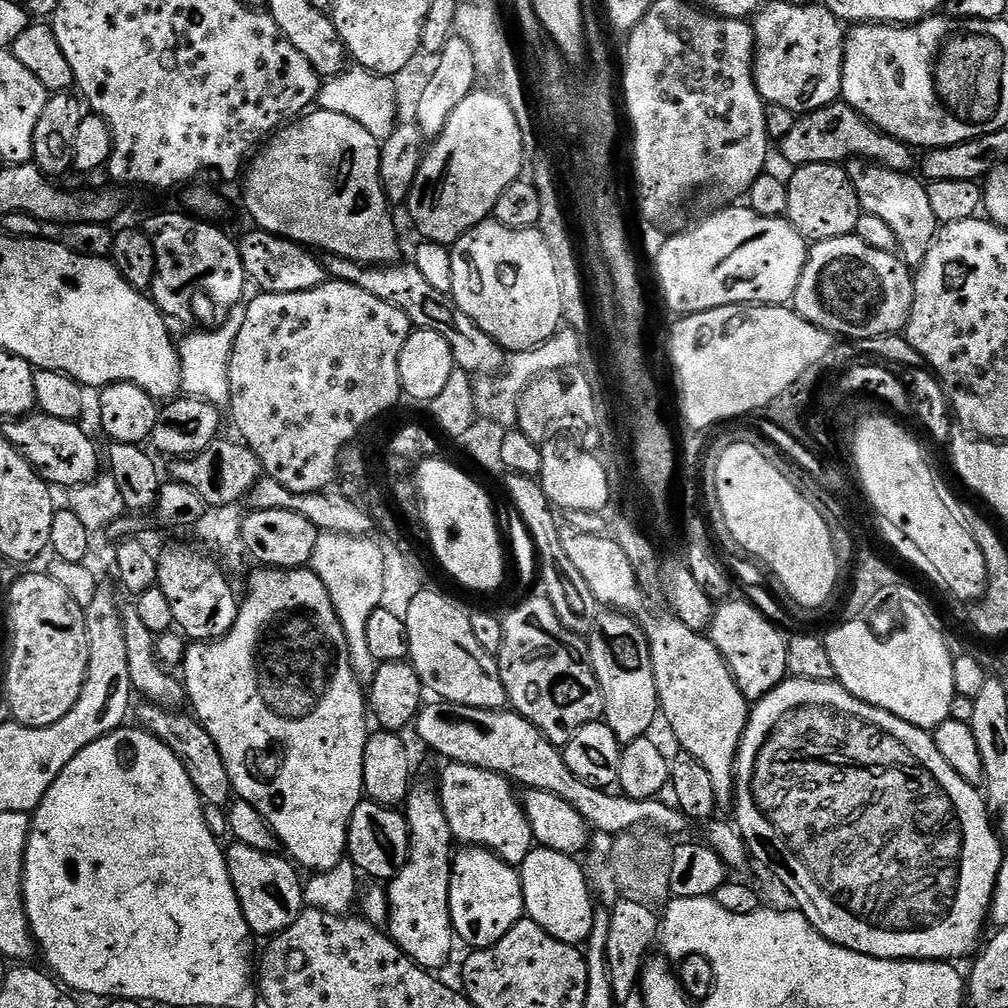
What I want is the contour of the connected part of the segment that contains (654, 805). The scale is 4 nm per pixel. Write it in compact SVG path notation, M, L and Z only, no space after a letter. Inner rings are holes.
M425 703L421 707L414 721L414 729L420 735L421 742L430 751L445 756L445 761L497 772L517 785L525 784L523 787L528 790L558 794L558 798L570 802L570 806L582 814L589 829L596 831L597 828L605 832L608 838L641 826L655 826L665 834L673 834L682 831L686 825L686 817L679 807L667 808L663 799L631 800L629 796L582 782L582 778L575 776L570 766L566 766L563 751L551 744L538 726L515 710L432 703L436 704Z

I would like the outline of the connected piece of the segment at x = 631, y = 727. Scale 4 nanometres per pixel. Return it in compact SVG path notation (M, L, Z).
M604 610L597 615L594 626L586 640L588 658L592 662L592 669L602 686L604 695L603 723L619 738L621 745L629 744L635 740L645 739L652 728L652 723L658 720L660 712L660 699L654 682L654 666L652 655L648 649L648 639L644 629L627 612Z

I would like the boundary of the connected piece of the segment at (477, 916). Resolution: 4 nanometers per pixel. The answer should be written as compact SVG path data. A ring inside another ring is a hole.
M464 846L455 853L450 878L452 931L469 949L497 944L525 915L520 873L486 848Z

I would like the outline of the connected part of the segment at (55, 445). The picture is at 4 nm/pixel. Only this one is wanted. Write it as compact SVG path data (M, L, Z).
M29 414L19 418L12 418L7 421L8 424L2 428L2 435L5 436L11 444L26 458L26 462L36 473L48 483L49 486L55 486L57 489L71 490L80 488L86 484L92 483L96 477L101 475L100 460L102 464L102 452L96 449L96 444L83 432L79 423L62 418L50 418L43 414Z

